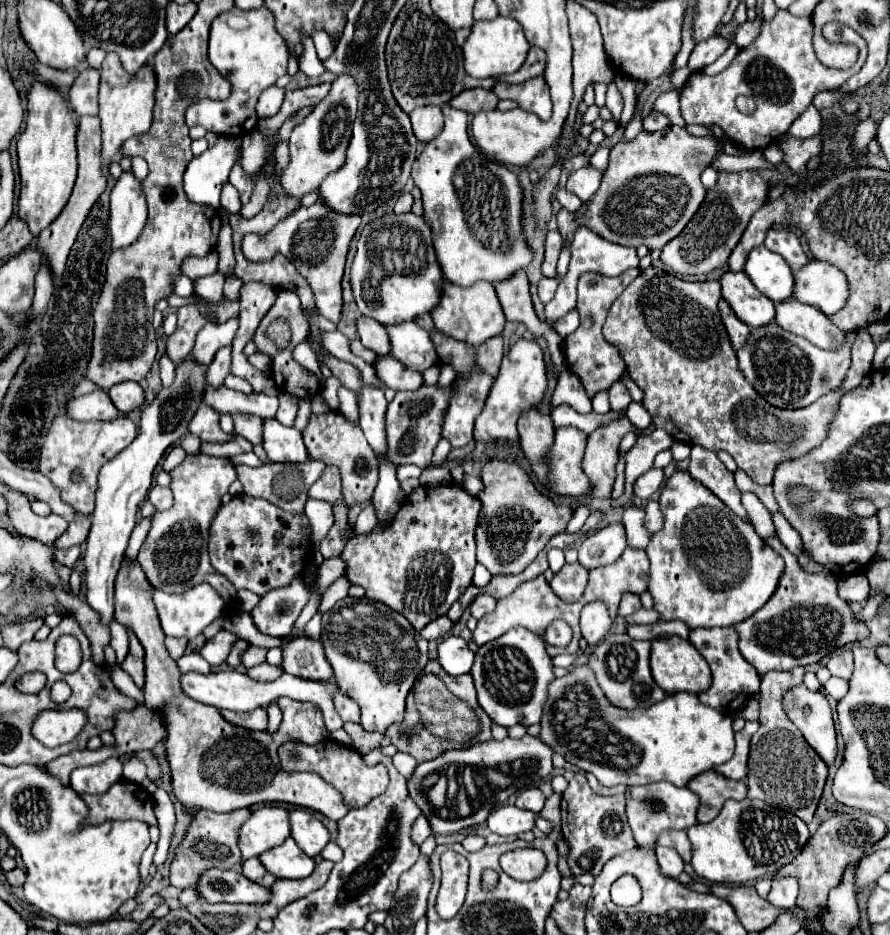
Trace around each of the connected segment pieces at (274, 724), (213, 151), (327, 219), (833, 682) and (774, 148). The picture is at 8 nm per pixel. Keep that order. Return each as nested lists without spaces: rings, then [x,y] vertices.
[[[273,703],[271,707],[267,707],[267,713],[269,713],[269,727],[267,727],[267,731],[271,733],[271,731],[275,731],[275,729],[279,727],[279,723],[281,723],[281,709],[279,709],[277,703]]]
[[[219,137],[217,145],[193,157],[185,169],[183,189],[189,201],[219,209],[221,187],[227,183],[229,171],[239,155],[239,139]]]
[[[319,199],[309,207],[297,209],[293,215],[275,225],[273,231],[269,231],[267,235],[255,235],[255,233],[245,235],[241,251],[247,255],[247,259],[251,259],[251,255],[277,255],[277,253],[285,255],[297,267],[297,271],[309,281],[321,315],[337,323],[341,319],[343,309],[341,279],[345,273],[349,243],[357,233],[359,225],[361,225],[359,215],[337,215],[337,211],[329,211],[329,207],[325,207],[325,203],[321,203]]]
[[[831,677],[831,679],[825,683],[825,691],[827,691],[835,701],[839,701],[839,699],[847,693],[847,681],[837,679],[837,677]]]
[[[775,141],[775,143],[771,143],[765,151],[765,157],[771,161],[771,163],[775,163],[775,165],[781,165],[783,163],[783,151],[781,151],[781,147],[779,147],[779,141]]]

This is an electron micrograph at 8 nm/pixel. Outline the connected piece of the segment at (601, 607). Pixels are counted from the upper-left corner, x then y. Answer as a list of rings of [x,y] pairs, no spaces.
[[[591,601],[581,611],[581,633],[591,645],[599,643],[609,633],[611,623],[613,619],[609,617],[605,603],[601,601]]]

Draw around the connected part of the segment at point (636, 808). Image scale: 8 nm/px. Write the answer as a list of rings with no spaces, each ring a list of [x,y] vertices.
[[[659,781],[639,787],[627,787],[627,821],[633,831],[633,839],[637,843],[655,845],[659,835],[667,829],[689,829],[691,825],[697,825],[697,807],[699,799],[697,795],[687,787],[675,787],[673,783]]]

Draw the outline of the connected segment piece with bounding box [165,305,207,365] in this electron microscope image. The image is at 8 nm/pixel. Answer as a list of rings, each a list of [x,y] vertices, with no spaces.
[[[189,305],[189,307],[181,307],[181,311],[177,311],[177,329],[175,333],[167,339],[167,349],[165,355],[177,365],[183,363],[185,357],[191,353],[195,337],[199,333],[199,329],[205,325],[207,321],[203,319],[203,315],[199,313],[197,307]]]

